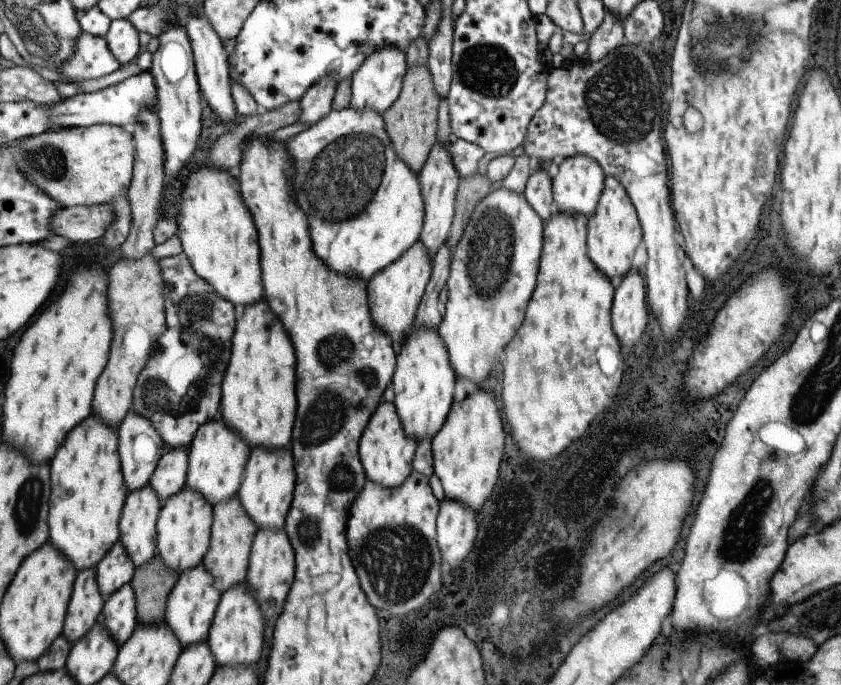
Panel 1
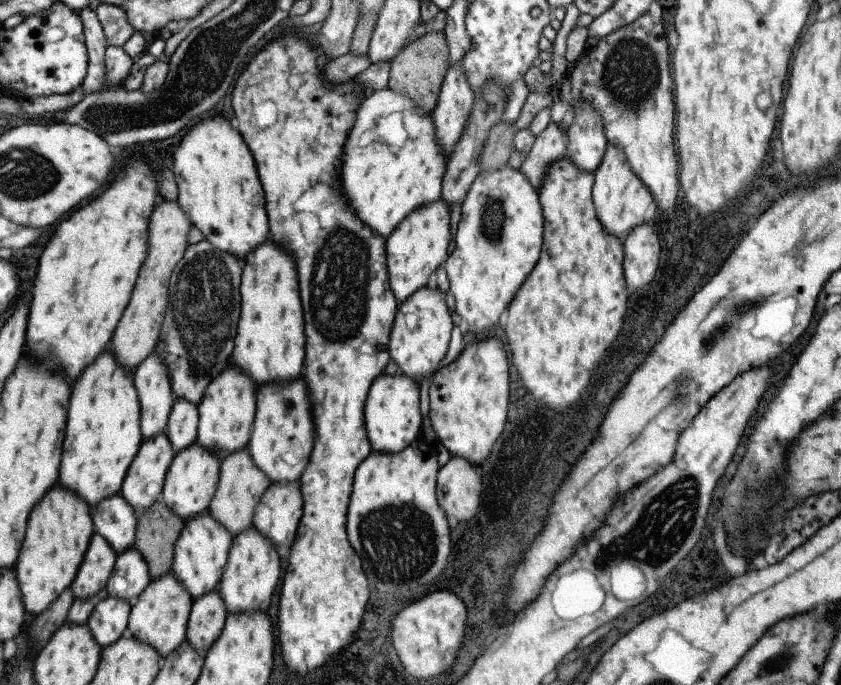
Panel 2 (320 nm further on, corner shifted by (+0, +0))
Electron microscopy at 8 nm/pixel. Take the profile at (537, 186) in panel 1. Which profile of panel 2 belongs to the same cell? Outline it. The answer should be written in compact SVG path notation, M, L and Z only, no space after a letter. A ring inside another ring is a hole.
M549 121L534 138L524 162L518 168L538 192L542 178L557 161L566 156L566 145L559 123Z

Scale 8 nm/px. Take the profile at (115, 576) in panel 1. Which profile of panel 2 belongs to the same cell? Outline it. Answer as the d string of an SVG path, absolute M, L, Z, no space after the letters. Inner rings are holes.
M115 493L96 502L90 517L94 532L99 533L116 554L133 546L136 515L121 494Z

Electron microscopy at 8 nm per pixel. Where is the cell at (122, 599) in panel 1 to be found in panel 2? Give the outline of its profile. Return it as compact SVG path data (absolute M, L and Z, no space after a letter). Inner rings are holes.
M131 546L116 554L105 589L109 597L133 603L149 581L147 563L140 552Z

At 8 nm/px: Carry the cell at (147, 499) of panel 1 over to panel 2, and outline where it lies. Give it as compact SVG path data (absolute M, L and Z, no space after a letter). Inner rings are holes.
M165 430L158 432L139 445L135 458L131 461L123 479L121 496L132 506L135 515L144 513L155 500L159 499L168 466L175 456Z

